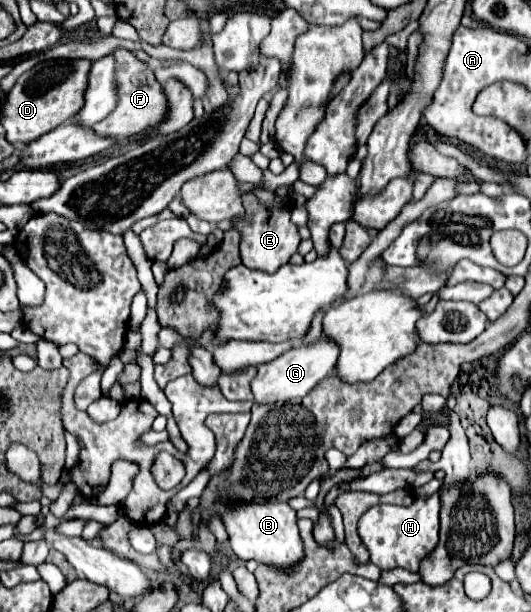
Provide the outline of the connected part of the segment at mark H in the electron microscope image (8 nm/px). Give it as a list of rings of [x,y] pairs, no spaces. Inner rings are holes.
[[[439,492],[417,498],[411,506],[377,504],[369,508],[359,520],[359,536],[371,552],[371,562],[381,570],[405,568],[409,572],[419,570],[419,562],[437,546],[439,540]]]

